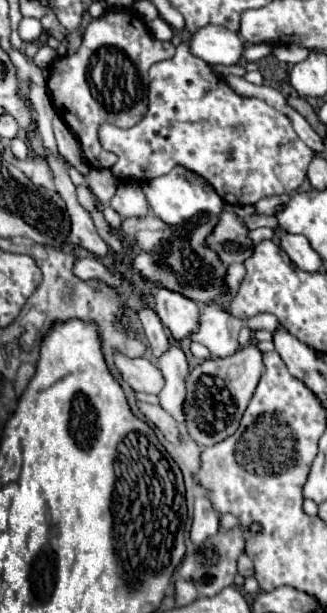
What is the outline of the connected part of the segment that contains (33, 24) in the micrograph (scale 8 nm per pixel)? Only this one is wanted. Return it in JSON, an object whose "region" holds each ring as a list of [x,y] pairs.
{"region":[[[23,17],[21,19],[21,23],[19,23],[19,27],[17,27],[17,31],[19,31],[19,37],[23,39],[23,41],[37,41],[39,39],[39,35],[43,33],[43,27],[41,27],[41,23],[39,23],[39,19],[31,19],[31,17]]]}

